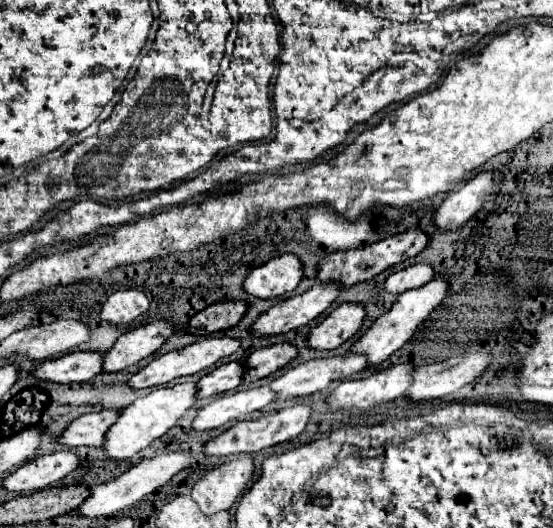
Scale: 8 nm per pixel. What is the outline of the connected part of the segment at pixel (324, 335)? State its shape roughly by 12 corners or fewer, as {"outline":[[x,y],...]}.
{"outline":[[341,304],[311,328],[311,350],[335,350],[363,324],[361,304]]}

